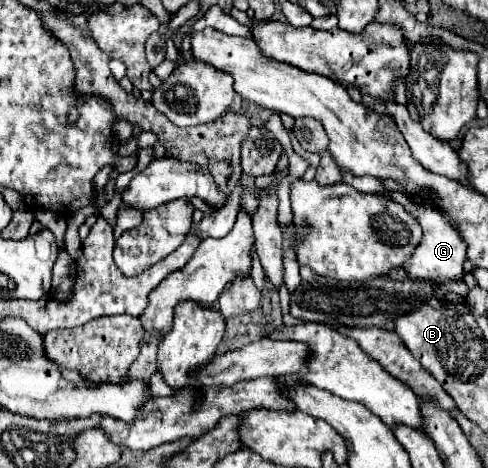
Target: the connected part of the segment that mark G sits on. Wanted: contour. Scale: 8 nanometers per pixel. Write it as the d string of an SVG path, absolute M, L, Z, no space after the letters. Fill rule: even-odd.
M342 170L342 174L344 174L342 178L344 178L346 184L354 186L360 192L380 194L380 196L386 196L388 200L398 202L400 206L404 206L420 222L422 240L416 246L416 250L412 252L408 264L404 264L404 270L410 274L410 278L414 278L414 280L432 280L432 282L448 282L448 280L460 278L464 274L462 266L464 266L464 260L466 260L466 244L438 210L434 210L432 206L426 206L426 204L414 204L414 200L410 196L406 196L400 190L392 190L392 188L382 186L382 182L376 180L374 176L352 176L350 172L344 172L344 170Z

